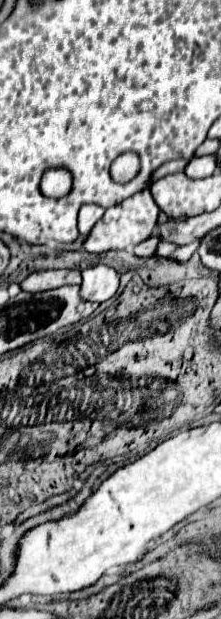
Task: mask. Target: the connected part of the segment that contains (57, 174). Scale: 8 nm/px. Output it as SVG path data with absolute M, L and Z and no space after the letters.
M52 168L52 170L46 170L44 176L42 176L42 182L40 182L40 190L44 196L54 196L54 198L60 198L68 192L68 186L66 182L70 182L70 172L66 168Z

